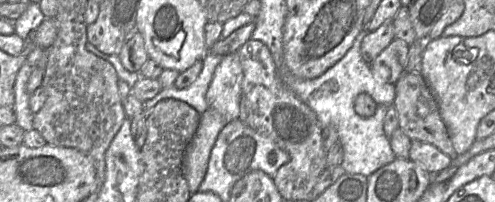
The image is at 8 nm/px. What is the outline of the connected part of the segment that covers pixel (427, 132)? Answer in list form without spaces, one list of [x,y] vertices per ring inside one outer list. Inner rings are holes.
[[[404,72],[395,83],[393,105],[397,110],[399,128],[411,139],[430,143],[439,148],[452,160],[457,153],[443,122],[438,104],[421,73]]]

